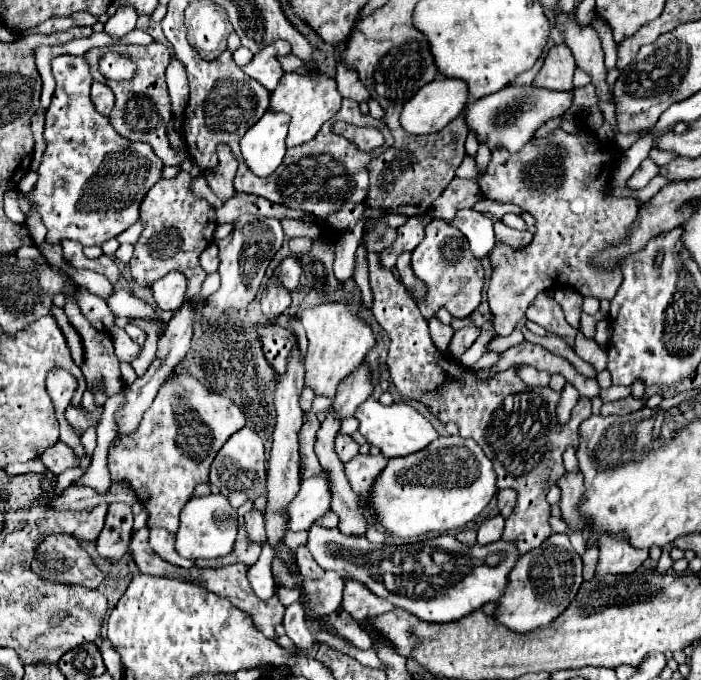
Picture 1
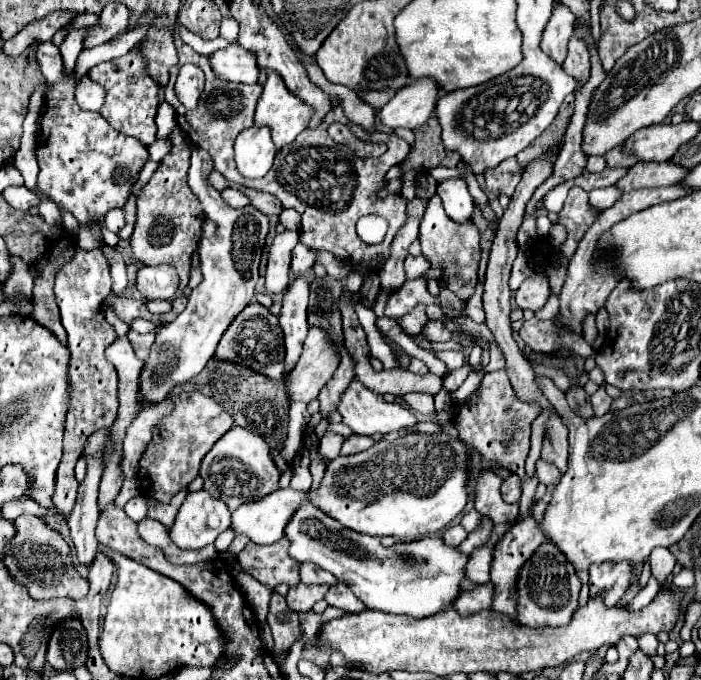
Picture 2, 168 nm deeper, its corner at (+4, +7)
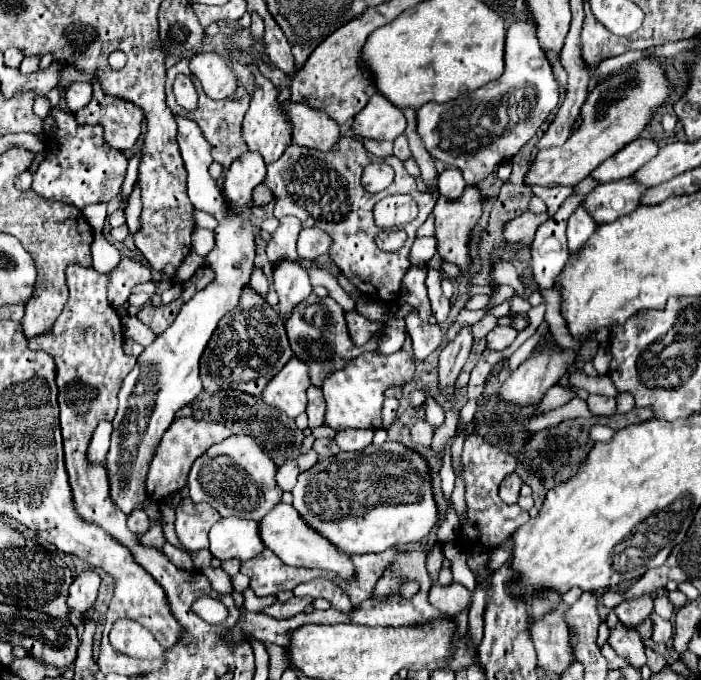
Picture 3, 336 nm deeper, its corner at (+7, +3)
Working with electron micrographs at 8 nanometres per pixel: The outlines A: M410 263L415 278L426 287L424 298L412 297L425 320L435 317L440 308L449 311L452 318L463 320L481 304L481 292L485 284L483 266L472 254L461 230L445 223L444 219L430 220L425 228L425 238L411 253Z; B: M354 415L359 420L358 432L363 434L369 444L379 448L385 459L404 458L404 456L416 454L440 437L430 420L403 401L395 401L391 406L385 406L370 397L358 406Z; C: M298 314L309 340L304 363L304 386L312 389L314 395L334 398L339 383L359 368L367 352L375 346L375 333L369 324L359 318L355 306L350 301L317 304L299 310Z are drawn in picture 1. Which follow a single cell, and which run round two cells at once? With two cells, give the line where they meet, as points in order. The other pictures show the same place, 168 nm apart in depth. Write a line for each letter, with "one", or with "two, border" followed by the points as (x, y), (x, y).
A: one
B: one
C: one

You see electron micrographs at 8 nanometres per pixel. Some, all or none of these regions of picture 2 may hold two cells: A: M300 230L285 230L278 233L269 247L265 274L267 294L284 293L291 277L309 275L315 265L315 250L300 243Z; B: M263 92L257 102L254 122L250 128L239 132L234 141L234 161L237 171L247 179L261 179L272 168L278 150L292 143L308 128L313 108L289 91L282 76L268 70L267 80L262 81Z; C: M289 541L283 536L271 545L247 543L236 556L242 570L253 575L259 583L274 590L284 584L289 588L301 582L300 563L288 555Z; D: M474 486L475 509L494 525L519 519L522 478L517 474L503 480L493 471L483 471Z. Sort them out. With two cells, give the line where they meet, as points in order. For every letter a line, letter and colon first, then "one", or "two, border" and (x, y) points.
A: two, border (299, 243), (291, 251), (289, 265), (291, 276)
B: two, border (252, 125), (265, 126), (269, 130), (270, 138), (277, 150)
C: one
D: two, border (504, 480), (499, 487), (501, 497), (508, 503), (517, 503)

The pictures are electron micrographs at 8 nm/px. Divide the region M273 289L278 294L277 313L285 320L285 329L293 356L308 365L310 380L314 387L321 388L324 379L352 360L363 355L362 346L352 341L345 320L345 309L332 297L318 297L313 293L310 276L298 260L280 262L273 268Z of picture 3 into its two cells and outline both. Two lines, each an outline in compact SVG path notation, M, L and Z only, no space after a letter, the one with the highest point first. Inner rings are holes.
M298 260L280 262L273 268L273 289L278 294L277 313L285 319L313 293L310 276Z
M316 293L308 295L289 317L285 318L285 329L293 356L302 359L308 365L310 380L314 387L321 388L324 379L335 373L352 360L363 355L362 346L352 341L345 320L345 309L332 297L318 297Z

